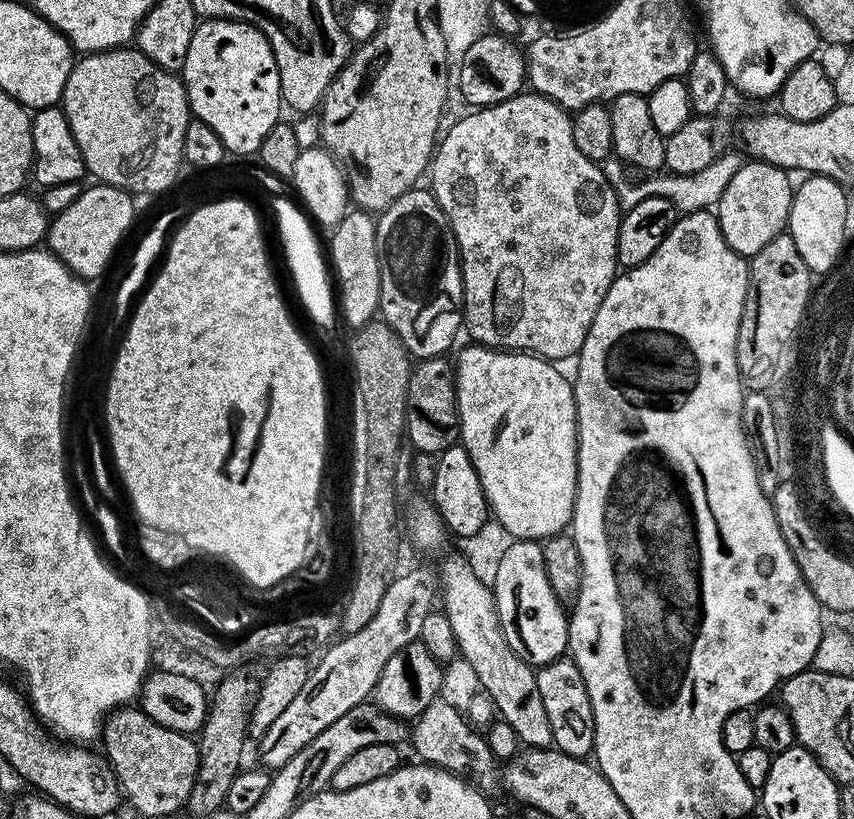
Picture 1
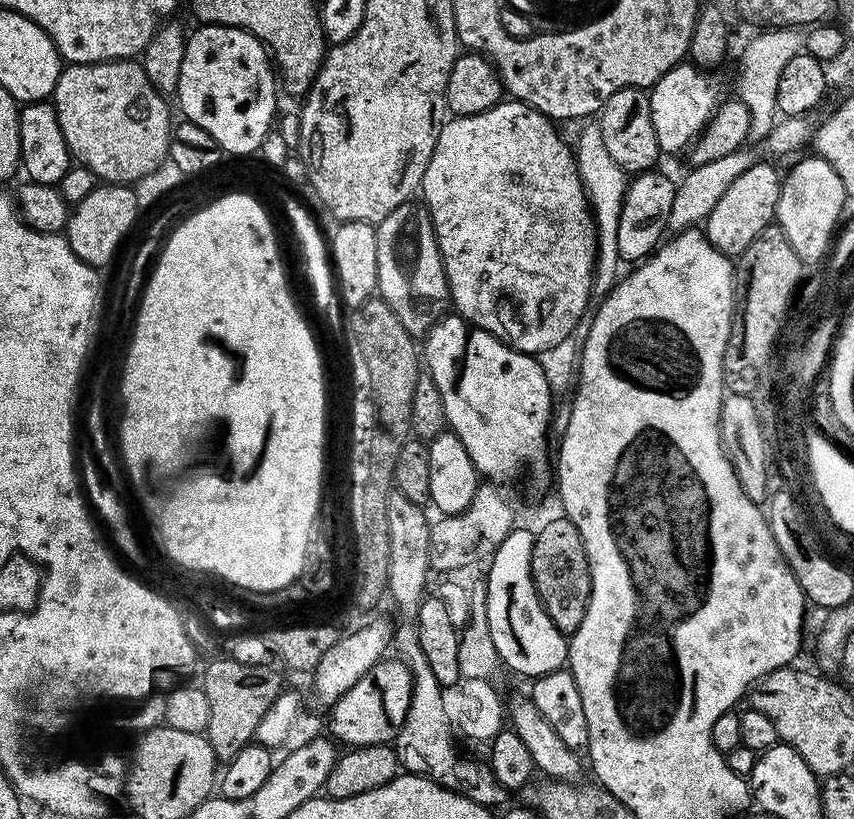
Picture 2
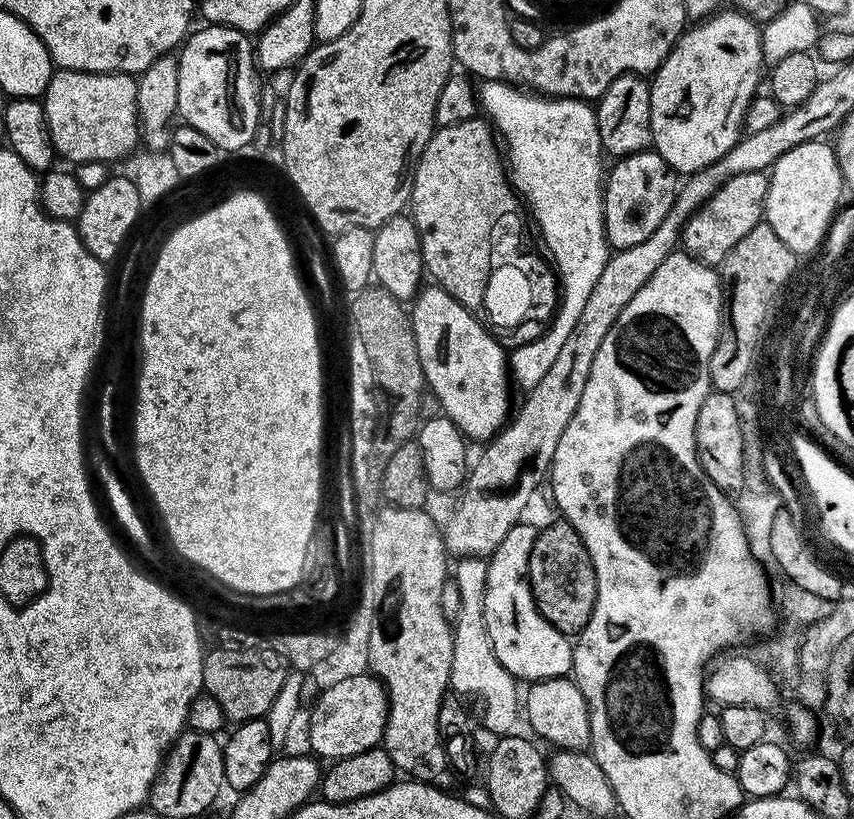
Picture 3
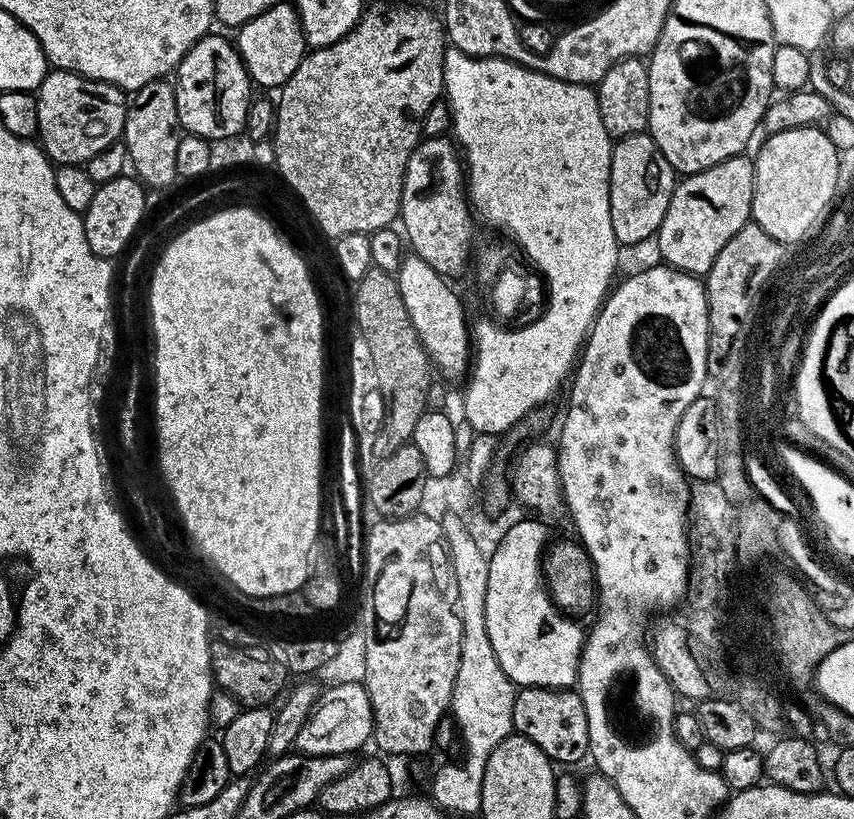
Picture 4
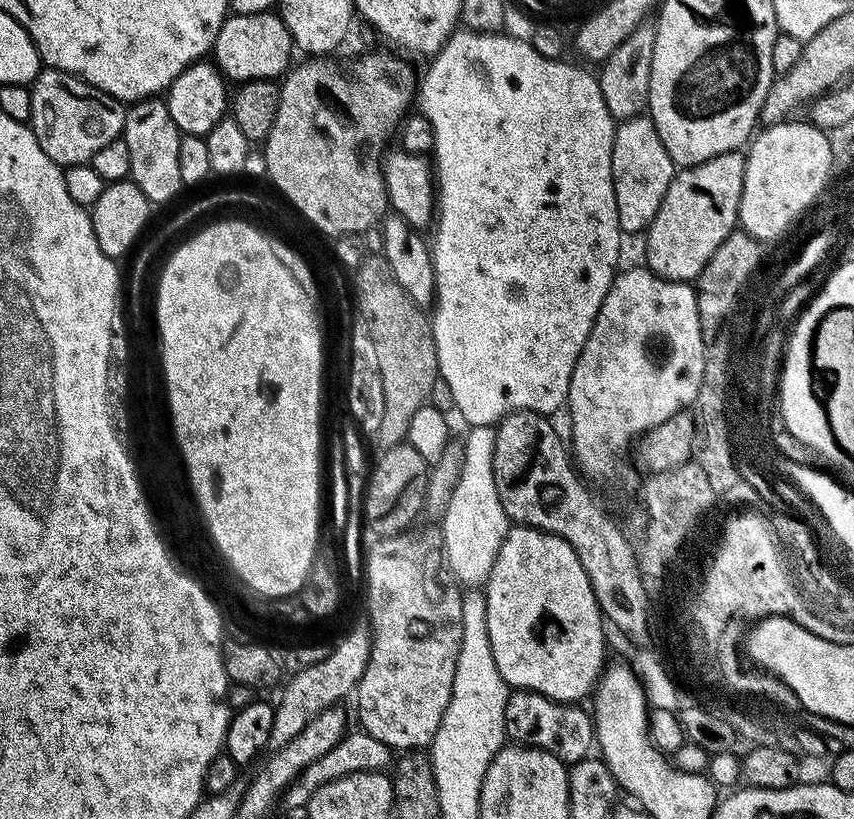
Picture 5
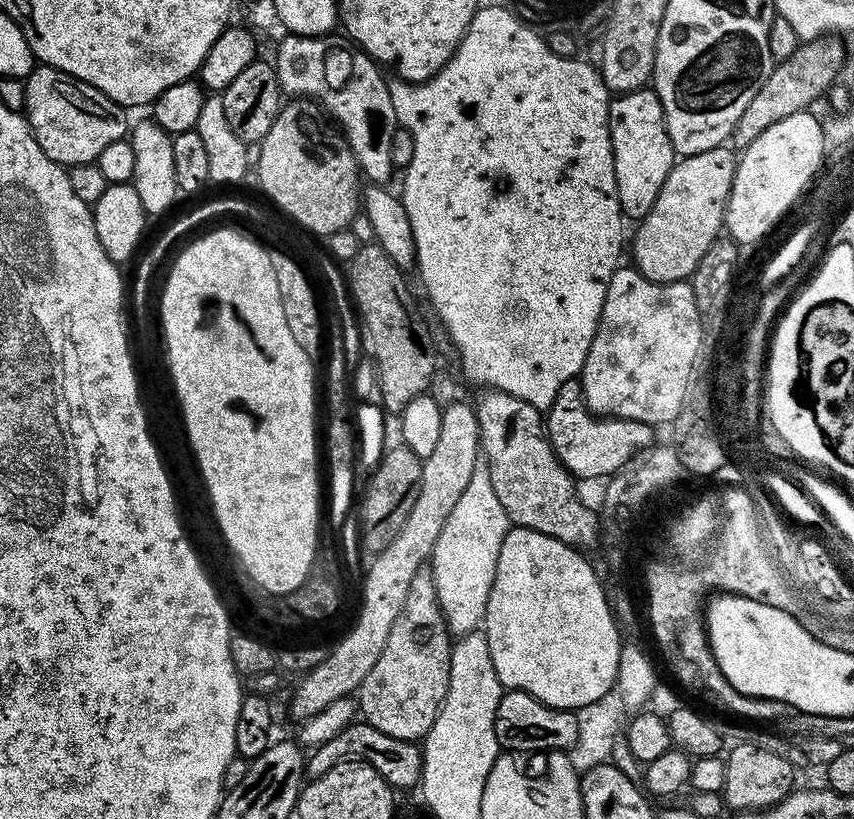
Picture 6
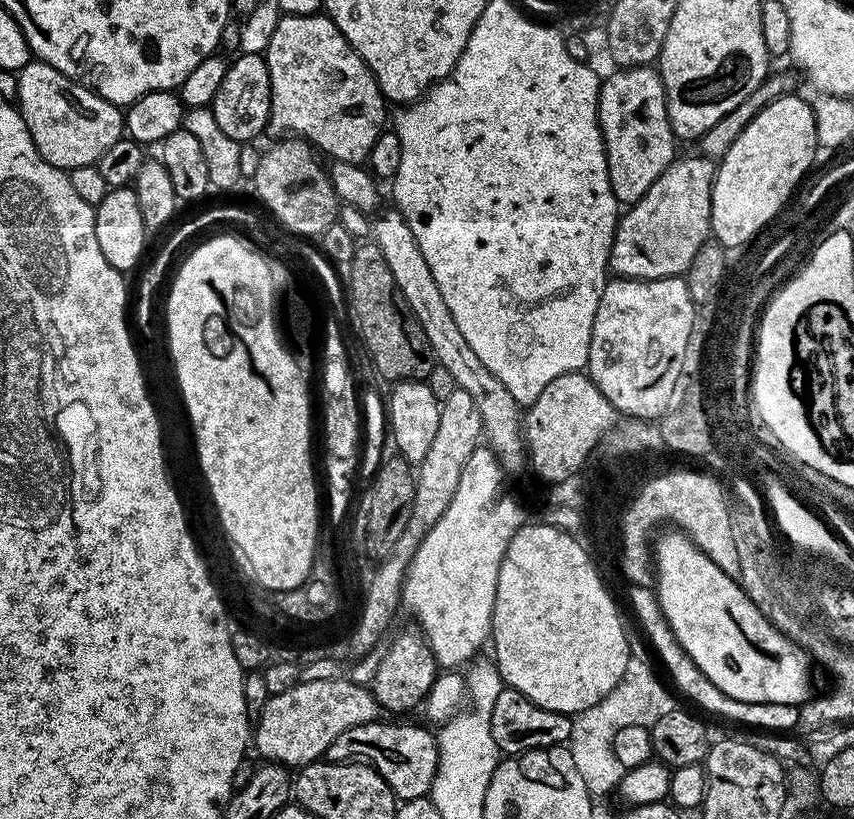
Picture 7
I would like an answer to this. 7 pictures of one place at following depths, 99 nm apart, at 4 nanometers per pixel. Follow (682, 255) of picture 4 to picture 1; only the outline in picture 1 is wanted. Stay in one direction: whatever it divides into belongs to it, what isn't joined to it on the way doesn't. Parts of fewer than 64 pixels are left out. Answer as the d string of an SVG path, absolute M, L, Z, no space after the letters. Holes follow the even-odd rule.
M749 159L748 164L737 167L730 186L722 190L722 198L716 203L714 215L720 223L722 238L730 242L736 253L750 258L773 238L785 235L792 205L793 181L788 181L785 169L768 164L764 160Z

